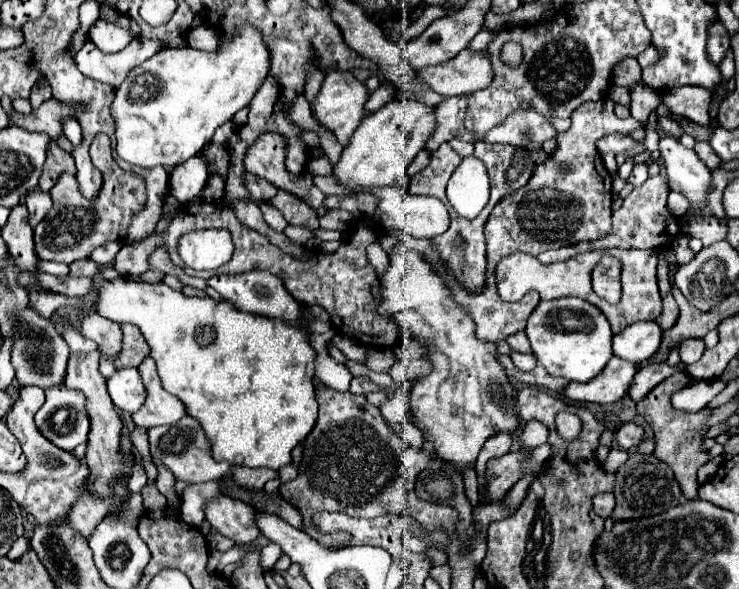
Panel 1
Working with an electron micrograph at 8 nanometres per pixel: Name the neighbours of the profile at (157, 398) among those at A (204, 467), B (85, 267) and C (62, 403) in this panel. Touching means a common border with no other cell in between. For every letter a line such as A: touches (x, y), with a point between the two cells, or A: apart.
A: touches (167, 424)
B: apart
C: apart

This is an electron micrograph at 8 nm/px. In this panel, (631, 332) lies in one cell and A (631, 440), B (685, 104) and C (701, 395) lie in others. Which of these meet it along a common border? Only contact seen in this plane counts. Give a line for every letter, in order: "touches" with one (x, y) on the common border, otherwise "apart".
A: apart
B: apart
C: apart

